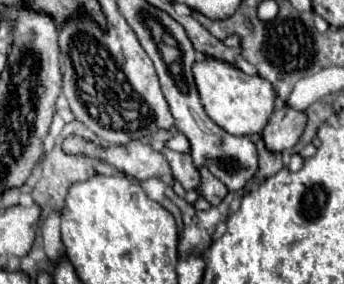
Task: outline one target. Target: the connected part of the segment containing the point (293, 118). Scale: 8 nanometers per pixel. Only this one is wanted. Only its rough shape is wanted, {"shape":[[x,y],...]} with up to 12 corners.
{"shape":[[284,106],[262,132],[274,154],[300,140],[304,112]]}

